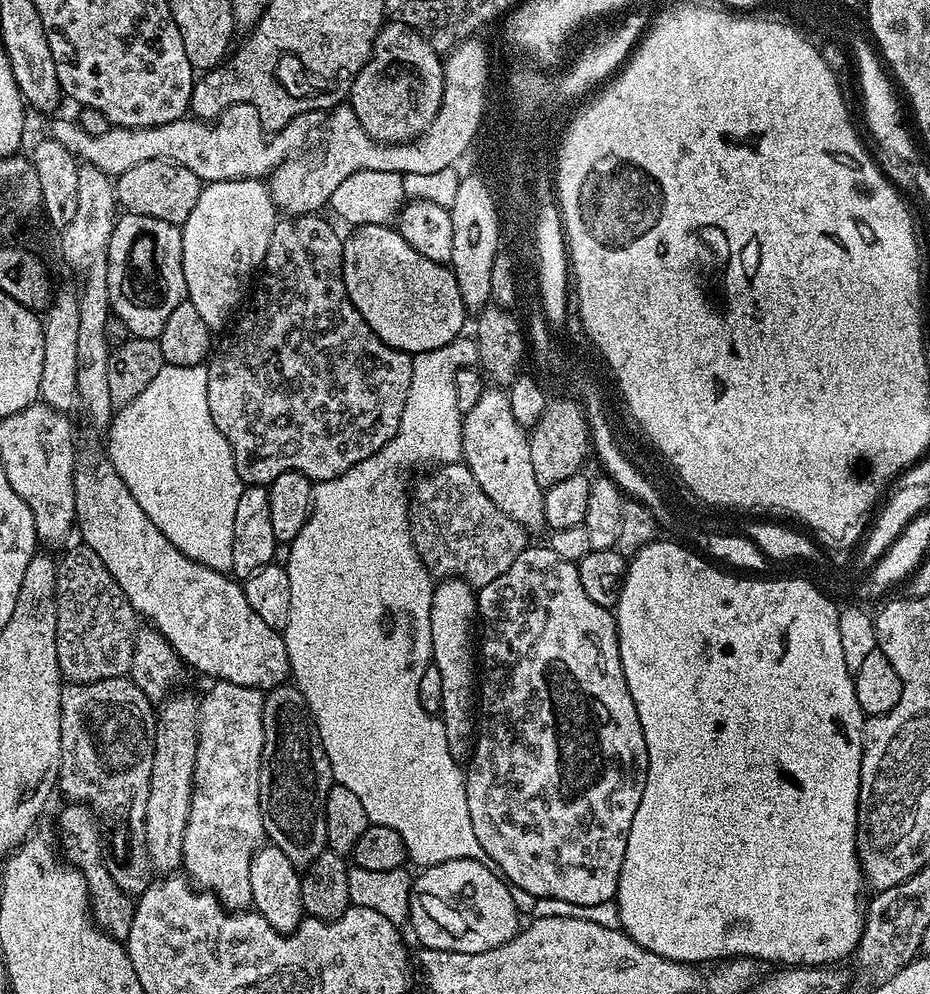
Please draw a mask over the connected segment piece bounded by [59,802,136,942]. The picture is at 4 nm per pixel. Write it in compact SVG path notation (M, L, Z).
M68 802L65 805L65 808L60 812L61 845L59 844L59 847L62 852L62 847L64 847L65 853L63 852L63 855L66 857L67 863L71 867L78 868L86 878L90 911L96 926L104 929L106 935L112 936L118 941L127 941L130 925L134 922L136 900L126 895L118 886L118 882L114 882L114 878L110 874L108 860L106 859L106 848L102 843L102 832L98 827L94 813L84 804Z

